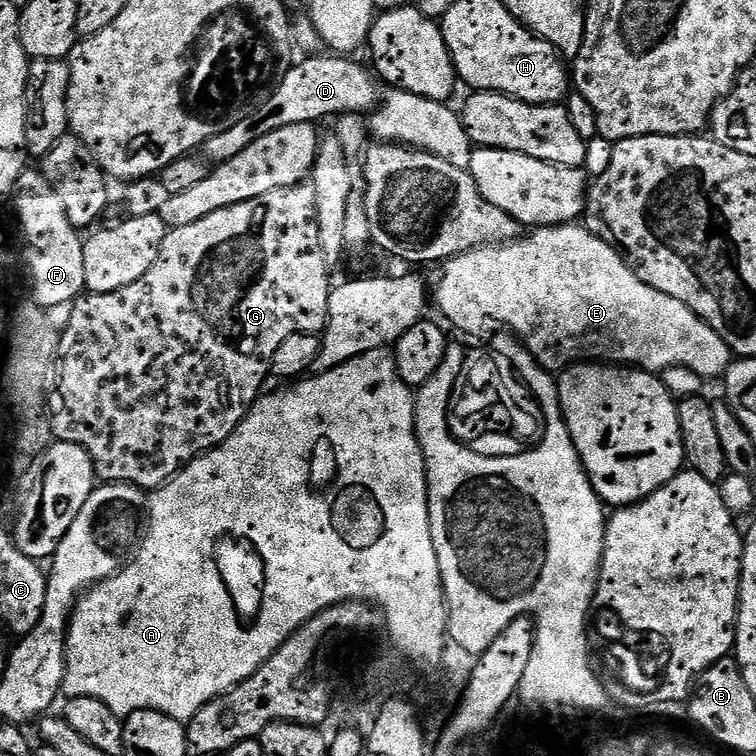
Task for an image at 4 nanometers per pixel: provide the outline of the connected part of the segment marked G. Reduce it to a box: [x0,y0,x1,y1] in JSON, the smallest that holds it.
[51,182,328,490]

